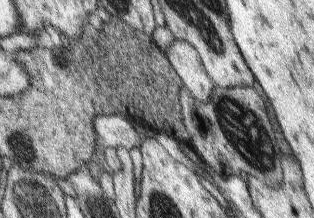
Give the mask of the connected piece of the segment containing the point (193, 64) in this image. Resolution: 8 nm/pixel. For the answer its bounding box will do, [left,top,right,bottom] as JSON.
[164,40,214,103]

